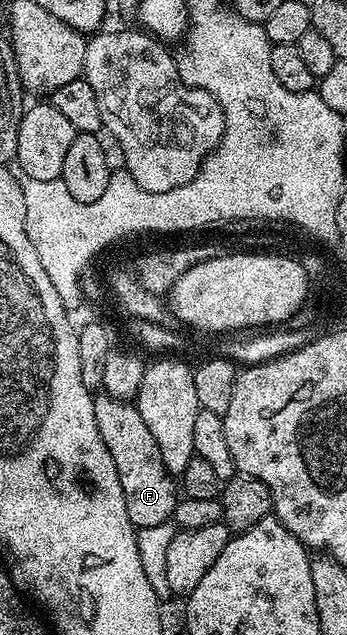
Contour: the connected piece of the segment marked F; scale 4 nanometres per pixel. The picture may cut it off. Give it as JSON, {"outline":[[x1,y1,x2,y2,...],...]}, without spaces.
{"outline":[[97,395,94,399,94,422,98,422,98,434,102,434,102,442,106,450,110,450,110,458,114,458,118,482,122,482,122,494,126,494,126,514,130,514,132,525,139,530,169,523,172,511,176,509,178,484,173,473,166,470,158,442,154,442,154,434,150,434,150,426,146,426,135,403]]}

